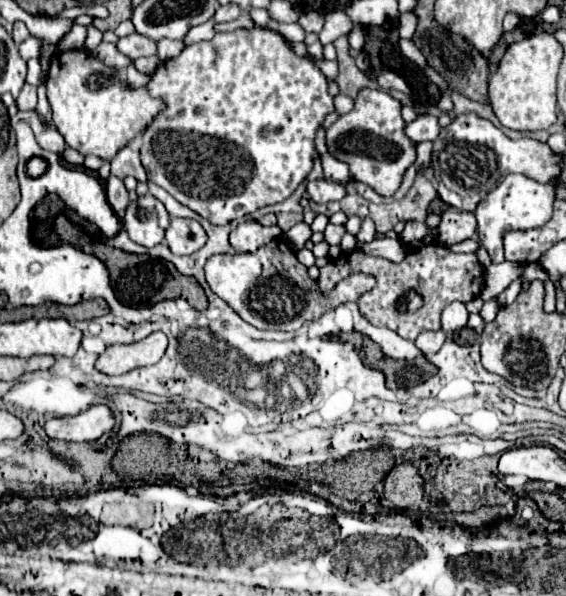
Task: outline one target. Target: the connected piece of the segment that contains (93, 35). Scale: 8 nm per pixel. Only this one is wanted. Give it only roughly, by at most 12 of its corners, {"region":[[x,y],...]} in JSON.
{"region":[[88,25],[84,49],[90,53],[100,45],[102,31]]}

